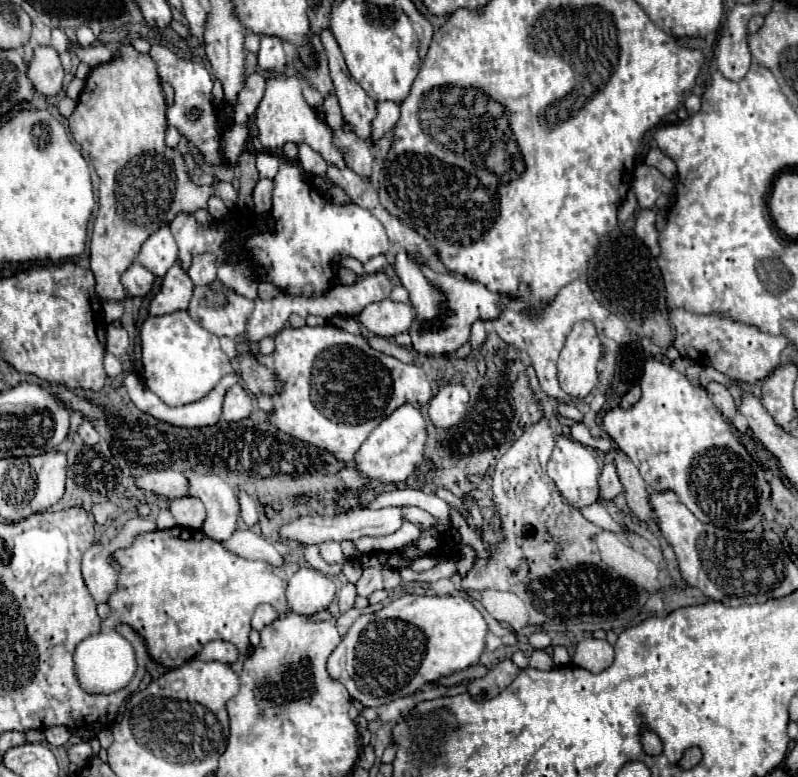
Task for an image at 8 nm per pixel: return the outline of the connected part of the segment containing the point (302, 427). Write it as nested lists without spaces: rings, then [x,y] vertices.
[[[304,325],[300,329],[284,327],[274,337],[274,343],[274,353],[258,355],[258,363],[274,371],[276,379],[282,381],[282,391],[278,391],[278,395],[272,395],[274,411],[272,415],[268,415],[270,423],[280,431],[286,431],[288,435],[294,435],[296,439],[330,451],[340,463],[350,463],[358,447],[372,433],[372,429],[378,427],[378,423],[386,419],[394,409],[398,409],[404,403],[424,405],[434,395],[430,381],[420,367],[406,365],[390,355],[374,351],[364,335],[352,335],[334,325]]]

